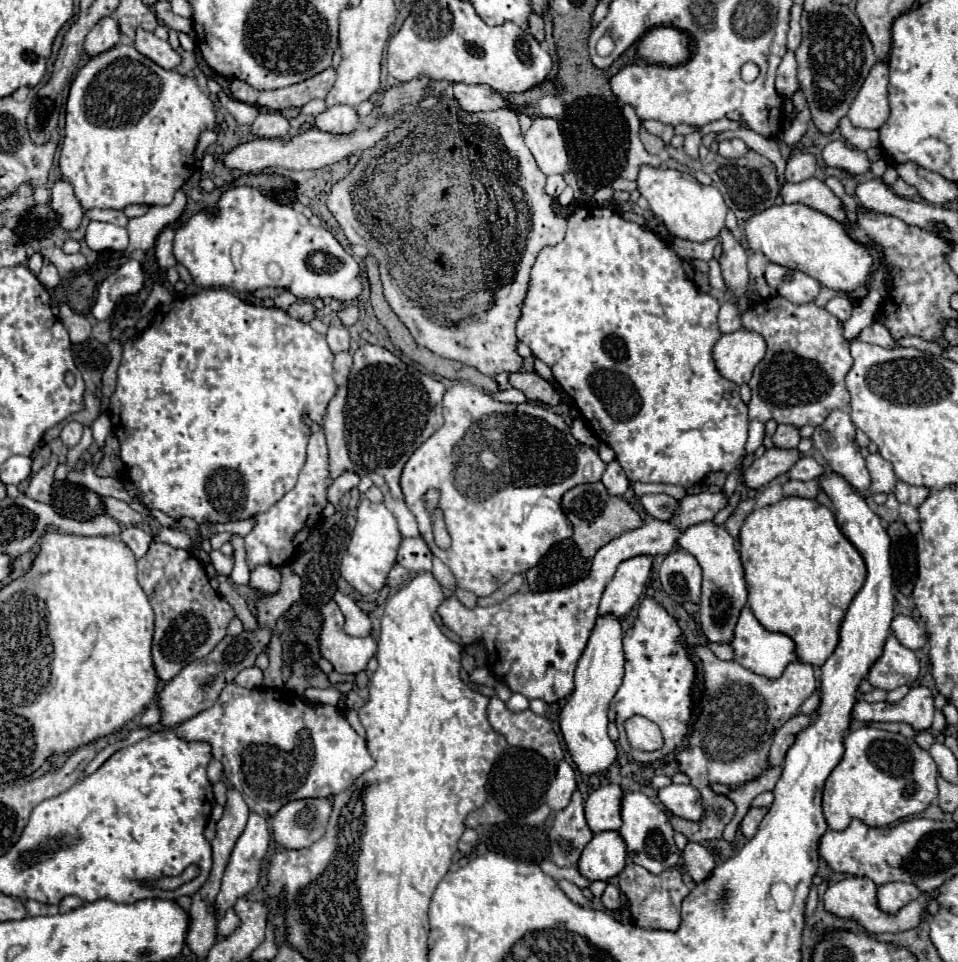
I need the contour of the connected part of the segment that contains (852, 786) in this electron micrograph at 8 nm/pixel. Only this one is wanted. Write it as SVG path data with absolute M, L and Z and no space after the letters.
M878 728L850 730L844 738L844 756L824 786L824 816L830 830L846 830L854 818L870 828L890 826L924 812L938 796L938 766L912 738Z

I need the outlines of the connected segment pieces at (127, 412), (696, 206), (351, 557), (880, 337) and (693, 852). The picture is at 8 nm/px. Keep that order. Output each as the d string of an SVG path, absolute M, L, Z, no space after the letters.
M210 288L202 290L190 298L174 300L172 304L160 306L152 326L142 332L142 336L128 340L122 352L122 362L118 368L118 384L114 394L110 396L110 420L116 438L120 440L120 460L128 468L128 480L138 488L138 498L150 510L160 510L174 520L192 518L198 524L224 524L252 518L260 512L266 512L272 504L276 504L286 492L290 492L298 480L298 472L306 462L306 444L312 434L310 426L302 420L302 414L310 414L312 422L322 422L328 402L334 398L338 386L334 382L332 358L326 338L318 334L310 324L290 318L280 308L264 308L256 304L242 302L230 290Z
M640 168L638 174L638 192L650 204L650 210L656 218L662 218L668 232L680 240L706 242L720 234L726 218L726 204L720 192L714 186L702 186L692 174L680 174L678 170L660 170L660 168Z
M360 500L358 514L356 514L356 528L352 532L350 544L344 554L344 572L342 576L346 582L358 590L360 594L378 592L386 584L386 576L396 564L396 554L400 548L402 536L398 530L397 521L392 512L384 504L374 504L370 500Z
M874 322L872 326L864 328L858 338L864 340L864 342L868 342L868 344L878 344L878 346L882 346L882 348L892 348L892 346L896 346L896 342L892 340L892 336L888 336L888 330L886 330L880 322Z
M688 842L682 856L684 856L684 866L688 874L694 878L694 882L706 880L708 872L712 872L712 868L716 866L714 854L706 846L696 842Z

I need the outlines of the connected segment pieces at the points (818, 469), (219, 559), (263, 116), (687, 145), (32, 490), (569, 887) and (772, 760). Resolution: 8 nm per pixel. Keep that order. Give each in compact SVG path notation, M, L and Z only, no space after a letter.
M804 456L792 466L792 470L788 474L792 480L814 480L824 474L824 466L818 464L812 456Z
M212 550L209 554L214 568L218 574L224 574L224 576L230 576L230 570L232 570L232 564L234 564L234 558L232 556L224 556L220 550Z
M260 112L252 122L252 134L260 138L282 138L290 130L288 120L280 112Z
M692 132L686 136L686 142L684 142L684 152L690 160L696 160L698 158L698 148L702 144L702 136L700 132Z
M52 454L50 462L38 472L38 474L32 474L30 478L30 484L28 484L28 490L26 490L26 496L38 500L38 502L50 502L50 490L52 490L52 482L54 482L54 472L58 468L58 456Z
M560 880L558 886L562 888L562 892L564 892L572 902L576 902L576 904L580 904L580 906L588 906L588 900L584 898L582 890L580 890L576 884L572 884L572 882L568 882L568 880Z
M792 716L776 734L774 734L774 742L770 746L770 754L768 754L768 766L782 766L784 762L784 754L790 748L790 744L794 742L796 734L806 728L810 724L810 716Z

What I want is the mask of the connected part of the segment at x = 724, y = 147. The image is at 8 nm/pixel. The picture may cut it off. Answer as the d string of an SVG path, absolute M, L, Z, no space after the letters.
M736 138L720 142L720 148L718 148L718 154L722 158L728 158L728 160L738 160L738 158L746 156L746 152L748 152L746 144L742 140L736 140Z

